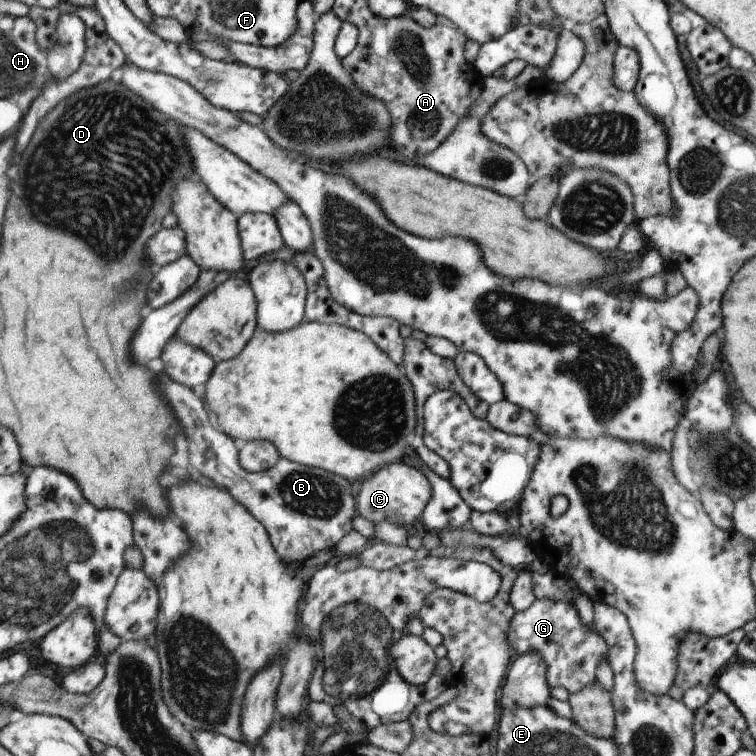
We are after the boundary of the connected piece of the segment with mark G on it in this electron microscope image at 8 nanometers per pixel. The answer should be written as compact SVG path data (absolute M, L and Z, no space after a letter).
M535 599L535 602L527 610L519 611L513 616L511 621L511 650L515 650L516 656L527 650L535 650L545 664L545 680L549 689L555 688L555 686L565 688L570 695L597 681L599 662L606 658L607 645L606 642L603 642L602 635L587 628L586 623L582 622L581 616L578 614L578 609L571 603Z

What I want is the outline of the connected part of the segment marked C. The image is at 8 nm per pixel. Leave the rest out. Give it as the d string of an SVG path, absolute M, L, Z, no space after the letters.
M393 462L377 473L371 474L371 478L358 481L356 485L355 499L359 516L373 524L377 522L389 522L399 526L409 524L411 520L417 518L419 512L423 512L432 497L429 480L410 462Z

